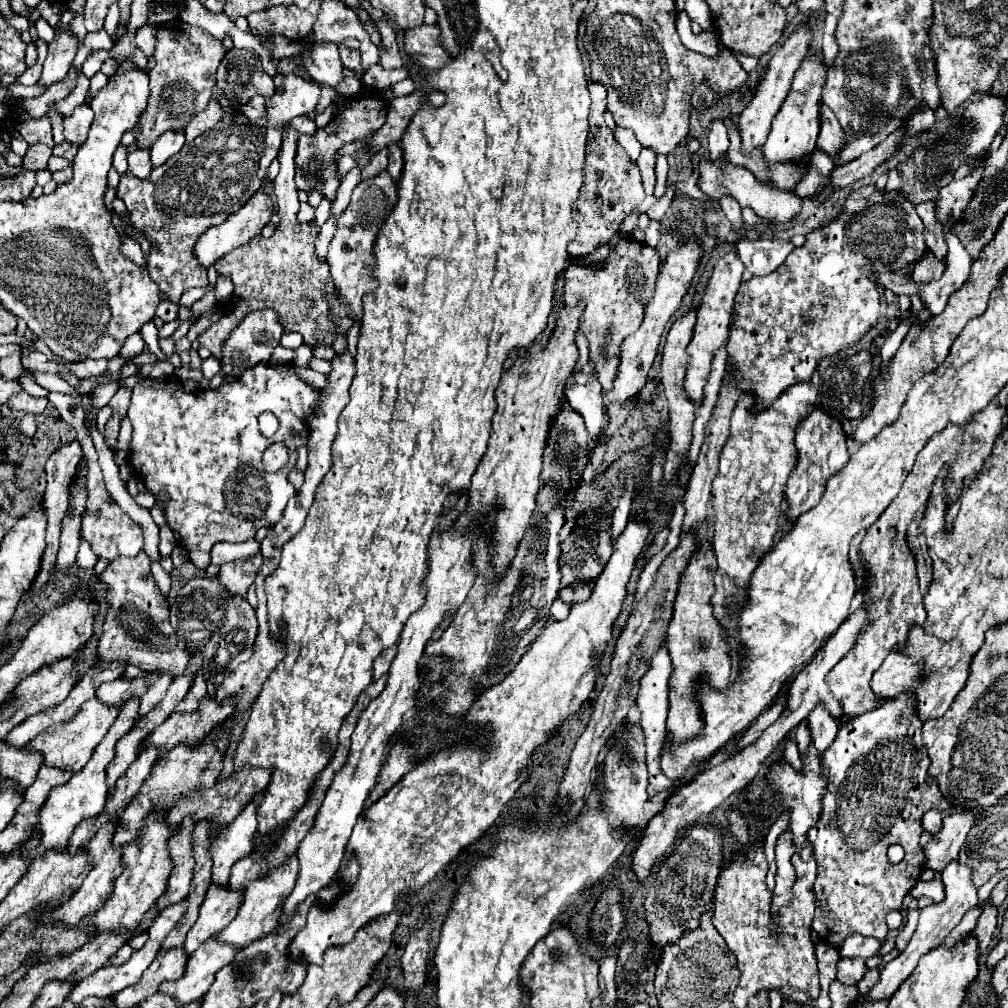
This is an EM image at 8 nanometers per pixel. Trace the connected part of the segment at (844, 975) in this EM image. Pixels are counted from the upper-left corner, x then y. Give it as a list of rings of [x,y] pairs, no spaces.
[[[841,958],[837,980],[843,984],[857,984],[867,971],[867,964],[863,958]]]

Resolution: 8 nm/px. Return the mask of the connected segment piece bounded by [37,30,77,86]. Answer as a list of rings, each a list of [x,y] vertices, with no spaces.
[[[69,30],[61,34],[61,40],[51,40],[47,58],[43,64],[43,72],[39,78],[39,86],[51,86],[53,82],[65,78],[65,74],[71,68],[71,62],[75,58],[77,48],[73,48],[73,38],[69,36]]]

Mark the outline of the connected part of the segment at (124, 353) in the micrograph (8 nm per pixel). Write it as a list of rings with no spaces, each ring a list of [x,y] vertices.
[[[139,332],[134,333],[127,337],[118,356],[132,360],[143,351],[144,347],[145,341],[143,340],[142,335]]]

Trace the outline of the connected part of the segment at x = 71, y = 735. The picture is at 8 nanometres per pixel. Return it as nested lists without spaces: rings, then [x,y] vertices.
[[[93,698],[83,704],[81,712],[73,720],[69,720],[69,724],[55,724],[53,728],[47,728],[45,732],[41,732],[41,736],[31,740],[25,748],[29,752],[39,752],[43,756],[45,766],[67,770],[67,772],[79,772],[89,762],[93,748],[107,734],[109,726],[115,722],[117,714],[119,714],[119,708],[109,708],[109,706],[101,704],[97,698]]]

